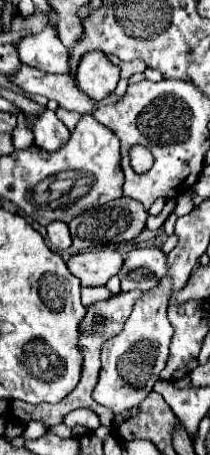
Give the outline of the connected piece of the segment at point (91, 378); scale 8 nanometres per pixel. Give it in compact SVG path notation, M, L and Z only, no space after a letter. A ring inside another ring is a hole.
M141 290L119 292L119 294L115 294L115 296L111 296L111 298L103 300L103 302L95 302L95 304L91 304L91 306L87 308L87 314L83 316L81 326L79 326L79 334L81 334L81 336L79 336L79 350L83 352L83 372L81 372L81 380L79 380L79 384L75 386L75 390L69 392L61 402L57 402L57 404L45 404L45 406L35 406L35 414L33 414L33 406L29 406L29 408L31 408L31 420L43 420L49 428L53 428L53 426L61 424L61 420L63 420L63 416L65 416L67 412L71 412L71 410L75 410L75 408L91 408L91 410L95 410L95 412L99 414L101 424L111 426L111 420L113 420L111 412L105 410L103 406L99 406L99 404L91 398L91 392L93 392L93 388L95 388L95 384L97 384L97 376L99 376L99 368L101 368L99 352L101 352L101 346L103 346L107 340L111 340L115 334L119 334L119 332L123 330L123 324L125 324L125 320L129 318L135 300L139 300L139 296L143 296L143 294L145 294L145 292L141 292Z

